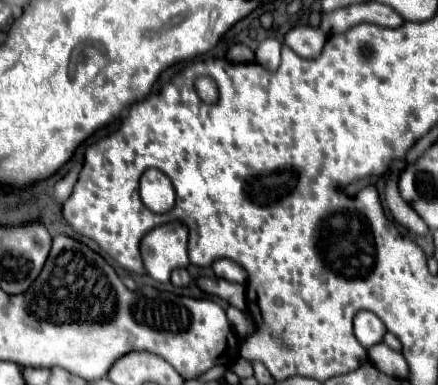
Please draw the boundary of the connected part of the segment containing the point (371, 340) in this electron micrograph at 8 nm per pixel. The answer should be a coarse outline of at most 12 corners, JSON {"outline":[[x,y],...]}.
{"outline":[[371,311],[353,319],[355,337],[365,349],[379,343],[387,331]]}

